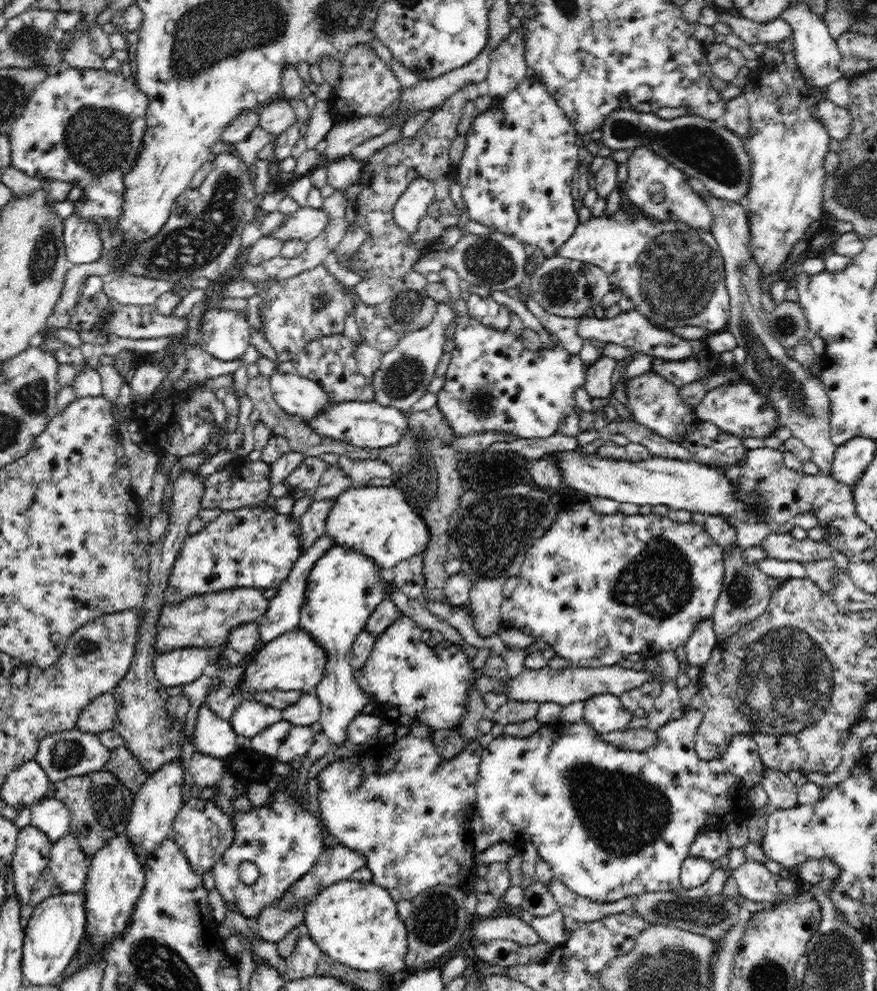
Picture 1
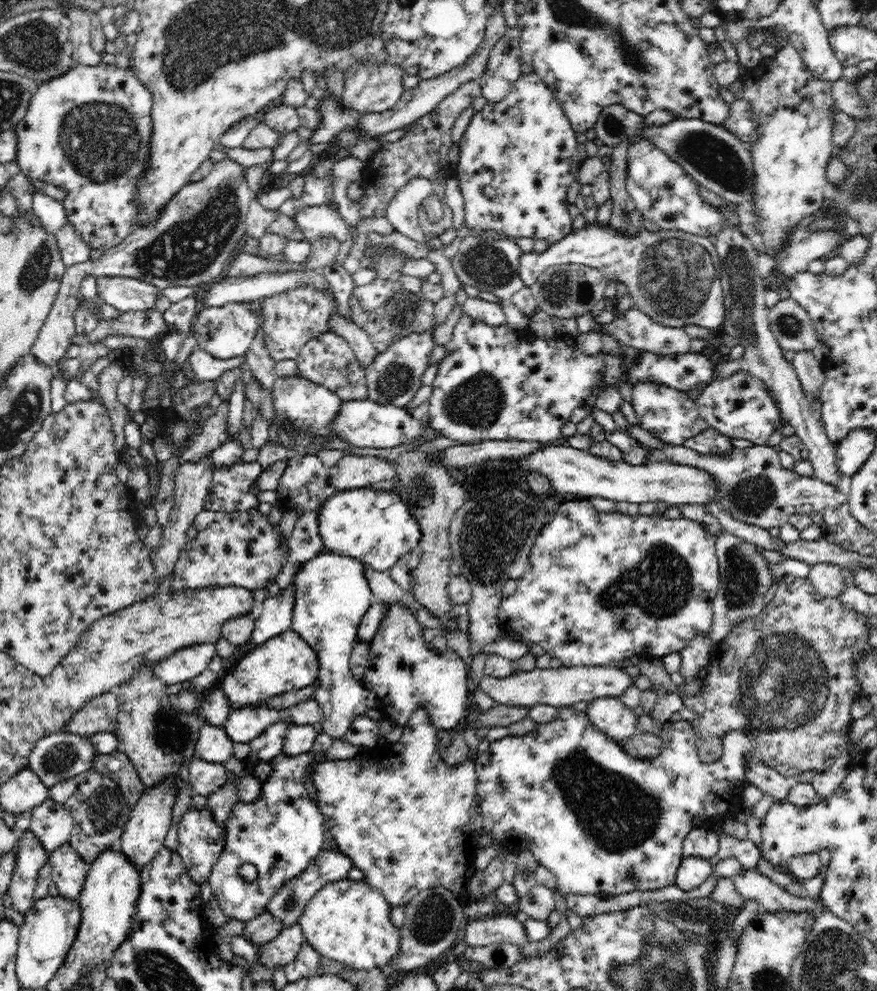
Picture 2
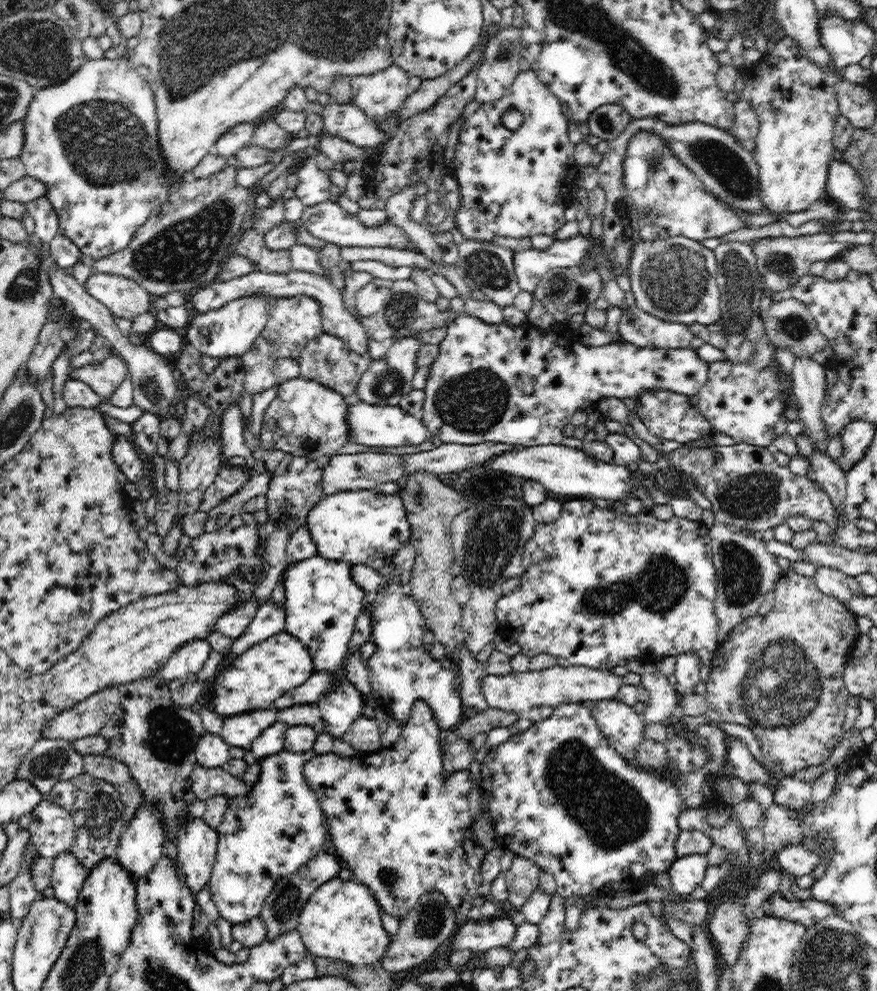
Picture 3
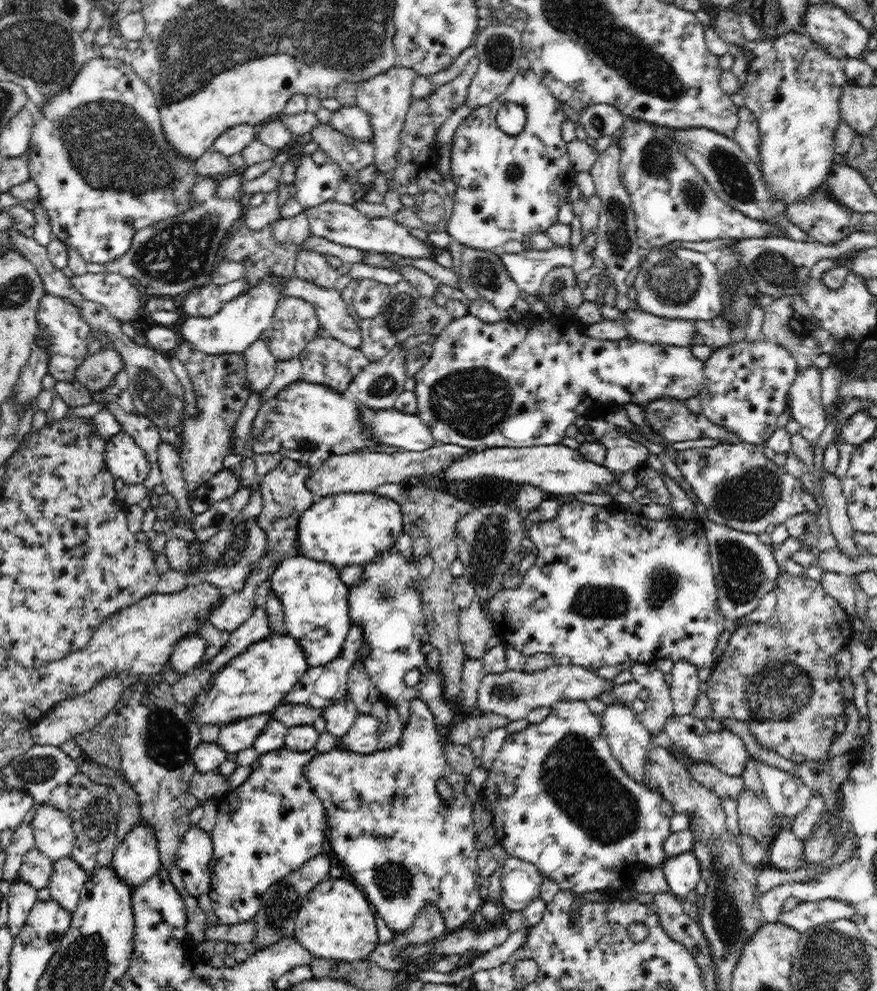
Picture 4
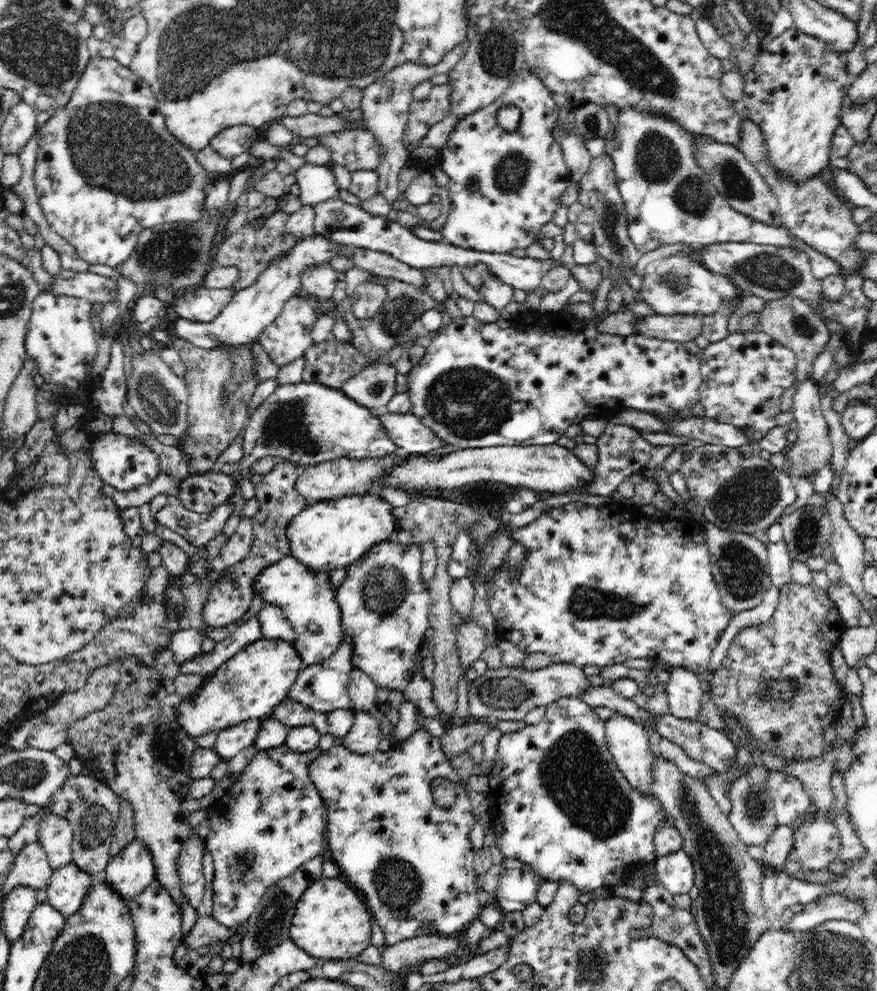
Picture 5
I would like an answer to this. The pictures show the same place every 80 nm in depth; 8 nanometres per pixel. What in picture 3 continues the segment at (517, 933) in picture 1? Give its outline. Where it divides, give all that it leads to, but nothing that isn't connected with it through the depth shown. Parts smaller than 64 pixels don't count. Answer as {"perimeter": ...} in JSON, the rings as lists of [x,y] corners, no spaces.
{"perimeter":[[[492,919],[480,922],[464,922],[445,946],[449,952],[469,950],[482,952],[490,948],[504,947],[514,936],[516,926],[510,919]]]}

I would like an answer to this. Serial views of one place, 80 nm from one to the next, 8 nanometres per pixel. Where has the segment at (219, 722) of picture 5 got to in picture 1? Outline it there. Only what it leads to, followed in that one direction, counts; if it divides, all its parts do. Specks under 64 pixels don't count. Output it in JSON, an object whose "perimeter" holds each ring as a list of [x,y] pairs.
{"perimeter":[[[296,627],[262,644],[244,662],[246,670],[236,683],[236,690],[246,700],[253,700],[256,693],[268,691],[306,691],[311,692],[324,675],[326,654],[324,649],[304,631]]]}

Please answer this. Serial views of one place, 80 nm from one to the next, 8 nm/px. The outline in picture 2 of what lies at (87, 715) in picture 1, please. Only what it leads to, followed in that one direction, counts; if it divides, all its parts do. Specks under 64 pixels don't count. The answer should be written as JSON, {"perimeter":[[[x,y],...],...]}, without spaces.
{"perimeter":[[[106,692],[95,696],[86,702],[80,710],[76,710],[70,716],[70,720],[62,726],[60,732],[88,737],[92,734],[108,731],[118,713],[119,700],[117,695]]]}

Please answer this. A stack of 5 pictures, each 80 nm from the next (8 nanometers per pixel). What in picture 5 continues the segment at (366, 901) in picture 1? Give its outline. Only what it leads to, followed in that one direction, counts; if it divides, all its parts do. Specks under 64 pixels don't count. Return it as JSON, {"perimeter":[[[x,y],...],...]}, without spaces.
{"perimeter":[[[320,877],[308,885],[296,902],[289,939],[317,959],[352,959],[370,945],[372,915],[364,899],[343,878]]]}

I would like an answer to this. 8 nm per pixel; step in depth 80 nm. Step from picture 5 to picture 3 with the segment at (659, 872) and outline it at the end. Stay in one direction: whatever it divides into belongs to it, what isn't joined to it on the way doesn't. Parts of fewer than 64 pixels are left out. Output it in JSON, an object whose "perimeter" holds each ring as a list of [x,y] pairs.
{"perimeter":[[[688,854],[676,858],[666,871],[674,892],[678,895],[687,895],[702,882],[706,870],[708,870],[708,861],[703,854]]]}

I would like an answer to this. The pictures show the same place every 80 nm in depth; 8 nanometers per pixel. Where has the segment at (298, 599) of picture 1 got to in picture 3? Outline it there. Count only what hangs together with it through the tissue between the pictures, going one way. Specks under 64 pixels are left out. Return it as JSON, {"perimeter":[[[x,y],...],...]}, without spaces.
{"perimeter":[[[270,601],[259,605],[255,616],[244,628],[244,632],[238,638],[233,639],[229,652],[223,654],[225,663],[242,654],[242,652],[246,652],[255,644],[260,644],[260,642],[268,640],[271,636],[284,631],[285,619],[284,606],[279,608]]]}

